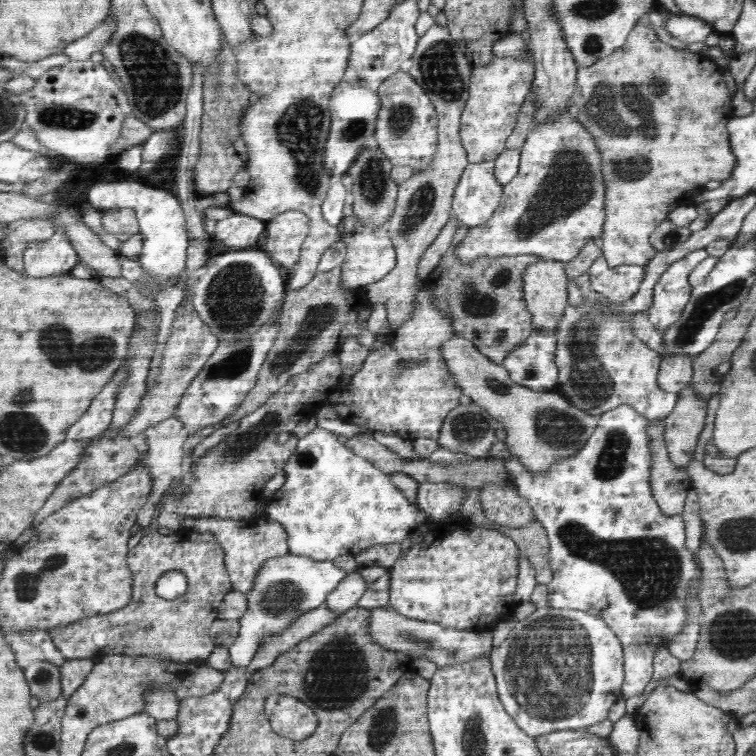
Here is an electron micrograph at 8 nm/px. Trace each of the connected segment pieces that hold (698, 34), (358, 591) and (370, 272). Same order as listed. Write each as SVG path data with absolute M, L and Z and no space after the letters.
M670 14L663 27L674 38L678 38L686 44L704 42L712 32L716 32L713 25L708 24L706 21L683 15L673 16Z
M354 570L348 573L348 576L327 596L325 605L333 614L341 615L350 608L358 606L358 600L366 589L367 583Z
M384 232L342 235L348 248L342 267L342 291L366 288L387 276L397 263L396 249Z

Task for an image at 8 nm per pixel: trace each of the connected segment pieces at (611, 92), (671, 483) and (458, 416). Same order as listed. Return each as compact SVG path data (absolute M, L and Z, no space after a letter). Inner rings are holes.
M646 19L636 23L636 26L627 36L624 46L614 50L610 56L606 56L592 64L592 66L579 67L577 70L576 90L572 96L572 106L574 109L574 117L591 135L598 147L601 160L601 173L603 176L604 186L606 187L604 195L604 211L606 211L606 220L604 220L604 228L600 238L601 248L604 258L608 261L611 268L620 265L642 265L648 264L656 256L657 251L650 245L650 238L653 230L663 221L667 220L670 211L688 204L688 194L692 192L702 191L702 186L710 180L722 182L726 180L736 166L736 157L732 154L730 146L730 137L727 129L727 122L731 118L735 118L734 108L732 107L732 98L734 95L728 90L726 82L722 79L720 70L722 67L717 65L713 60L704 57L698 57L694 53L685 50L680 51L666 43L660 41L658 34L652 30L652 25ZM640 162L644 162L648 166L648 170L638 170Z
M662 419L647 420L646 434L652 455L649 483L660 512L664 516L678 516L684 510L686 495L691 490L691 480L684 467L678 467L670 460L664 432Z
M476 403L458 405L448 412L438 434L439 446L473 457L488 457L500 422Z

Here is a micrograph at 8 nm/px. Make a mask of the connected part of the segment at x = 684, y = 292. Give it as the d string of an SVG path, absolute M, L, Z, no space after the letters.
M705 249L694 250L686 257L672 262L654 286L652 304L647 310L649 321L664 332L680 318L680 313L688 304L692 286L688 281L690 272L706 257Z

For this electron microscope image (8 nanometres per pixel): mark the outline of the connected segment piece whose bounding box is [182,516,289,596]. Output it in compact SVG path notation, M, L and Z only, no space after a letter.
M186 517L182 520L185 528L196 533L212 532L224 549L224 562L231 580L231 588L245 596L256 580L260 566L276 556L289 553L286 529L270 517L229 519L216 517Z

